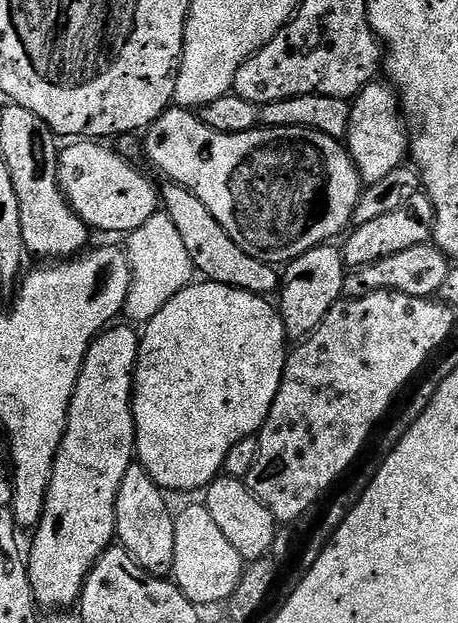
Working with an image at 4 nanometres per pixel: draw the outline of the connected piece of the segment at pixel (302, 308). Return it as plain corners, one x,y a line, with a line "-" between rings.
332,243
306,251
283,270
278,308
280,318
284,320
284,330
293,342
299,343
308,337
319,327
322,319
326,319
337,301
344,297
345,276
344,254

